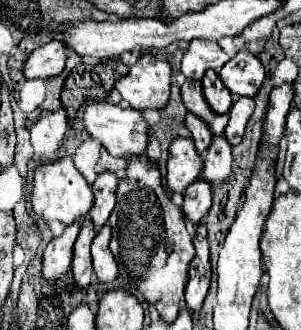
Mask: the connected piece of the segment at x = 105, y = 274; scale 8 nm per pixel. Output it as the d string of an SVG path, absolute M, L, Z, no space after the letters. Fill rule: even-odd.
M105 224L91 244L93 270L101 282L113 282L117 278L117 264L109 250L109 240L111 240L111 226Z

